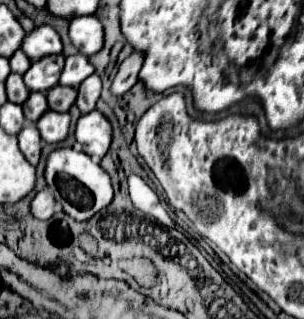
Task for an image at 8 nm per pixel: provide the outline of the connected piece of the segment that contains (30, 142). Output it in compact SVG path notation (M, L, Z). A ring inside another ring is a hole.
M29 125L29 127L23 127L17 135L19 139L19 149L21 153L25 155L25 159L31 163L31 165L37 165L39 161L39 155L41 155L41 137L39 137L39 131L35 125Z

